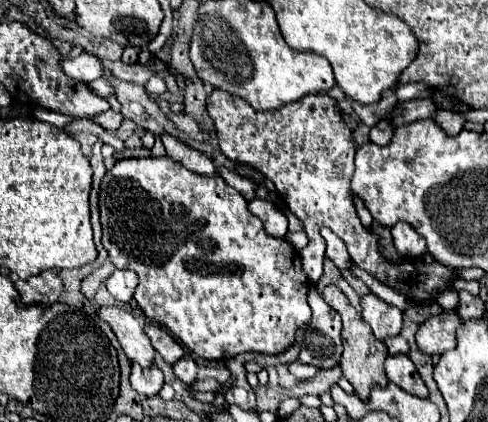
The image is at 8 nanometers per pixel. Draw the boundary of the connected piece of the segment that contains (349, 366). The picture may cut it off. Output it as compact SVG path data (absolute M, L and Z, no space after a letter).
M328 285L324 291L322 291L322 297L324 301L336 309L342 317L342 341L344 341L344 355L342 355L342 361L340 361L340 367L342 367L342 373L344 377L352 383L354 387L354 393L362 399L362 401L368 401L368 395L374 387L384 387L388 383L386 379L386 373L384 373L384 361L388 357L386 353L386 345L384 341L378 341L370 329L370 325L366 325L366 321L356 313L356 309L348 303L346 295L336 287L336 285Z

